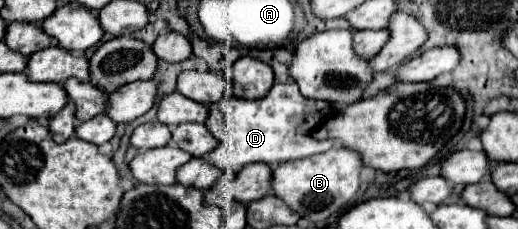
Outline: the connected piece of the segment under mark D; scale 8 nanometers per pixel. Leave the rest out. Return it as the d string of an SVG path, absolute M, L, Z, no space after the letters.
M296 82L274 84L270 94L260 100L238 100L234 96L222 98L218 102L218 110L216 110L216 104L208 106L206 126L212 132L212 136L216 138L216 134L222 128L222 118L224 118L228 132L230 132L230 138L224 138L224 140L230 140L230 142L218 142L214 152L208 152L200 158L204 158L206 162L214 164L220 170L228 170L228 168L238 170L252 162L266 162L272 166L272 164L282 164L288 160L308 158L308 156L326 152L332 146L336 146L338 142L314 140L310 136L310 132L316 130L330 112L332 112L330 102L304 98L300 94Z

